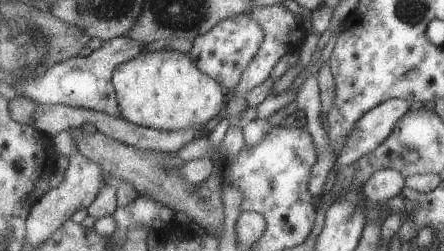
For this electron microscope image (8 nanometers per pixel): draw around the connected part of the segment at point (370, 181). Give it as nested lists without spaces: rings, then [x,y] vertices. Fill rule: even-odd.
[[[392,169],[373,172],[361,186],[365,198],[373,205],[384,205],[387,200],[401,194],[404,177]]]

